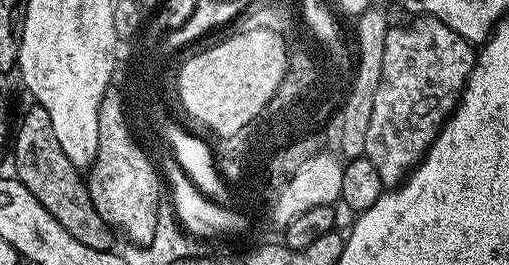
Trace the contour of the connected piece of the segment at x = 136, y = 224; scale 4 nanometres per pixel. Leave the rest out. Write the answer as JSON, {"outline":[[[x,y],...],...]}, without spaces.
{"outline":[[[116,89],[106,91],[99,105],[99,149],[88,172],[89,179],[87,175],[87,186],[102,223],[109,224],[114,232],[122,231],[130,244],[145,247],[155,238],[159,207],[163,202],[163,178],[150,152],[148,155],[133,140],[133,132],[123,95]]]}

